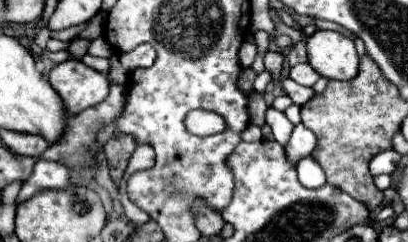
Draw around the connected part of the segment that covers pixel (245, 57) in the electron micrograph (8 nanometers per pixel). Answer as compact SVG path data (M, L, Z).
M245 42L239 51L240 63L243 67L249 67L254 62L257 55L257 45L255 42Z

